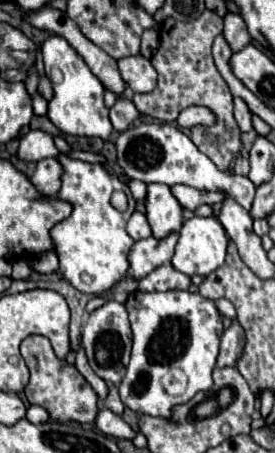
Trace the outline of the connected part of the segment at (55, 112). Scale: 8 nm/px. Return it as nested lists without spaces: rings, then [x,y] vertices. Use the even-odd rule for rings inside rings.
[[[51,35],[49,39],[45,39],[41,51],[45,73],[53,79],[53,99],[49,99],[47,103],[47,117],[51,119],[51,123],[63,133],[107,139],[113,131],[113,125],[107,115],[109,109],[103,101],[103,83],[97,79],[97,75],[93,75],[81,55],[77,55],[77,51],[61,35]]]

